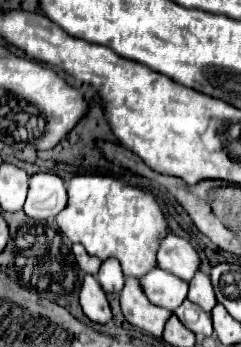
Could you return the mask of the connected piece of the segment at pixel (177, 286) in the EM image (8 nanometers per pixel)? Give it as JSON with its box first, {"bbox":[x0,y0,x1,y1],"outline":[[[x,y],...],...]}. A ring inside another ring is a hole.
{"bbox":[140,270,188,312],"outline":[[[150,270],[146,276],[140,278],[140,284],[152,304],[162,306],[170,312],[174,312],[188,294],[188,282],[164,270]]]}

